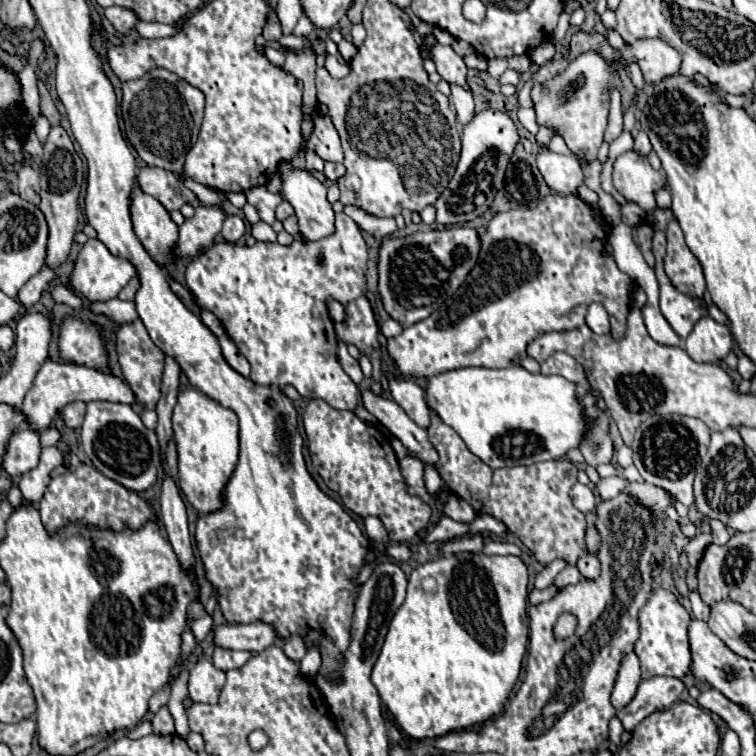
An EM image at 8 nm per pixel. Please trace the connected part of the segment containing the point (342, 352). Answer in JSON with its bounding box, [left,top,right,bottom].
[338,342,364,382]

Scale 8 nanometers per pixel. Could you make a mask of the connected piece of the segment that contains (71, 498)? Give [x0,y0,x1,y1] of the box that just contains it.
[40,464,154,532]

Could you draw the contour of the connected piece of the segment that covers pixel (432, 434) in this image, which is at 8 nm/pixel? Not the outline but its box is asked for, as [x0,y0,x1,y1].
[428,410,586,566]

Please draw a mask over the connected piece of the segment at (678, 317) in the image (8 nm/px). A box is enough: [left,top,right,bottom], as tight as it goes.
[652,232,708,340]

